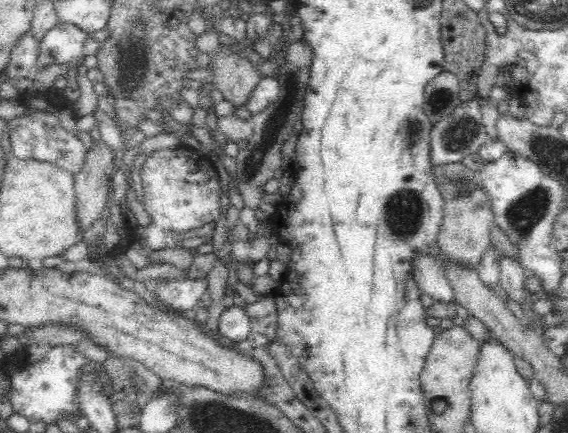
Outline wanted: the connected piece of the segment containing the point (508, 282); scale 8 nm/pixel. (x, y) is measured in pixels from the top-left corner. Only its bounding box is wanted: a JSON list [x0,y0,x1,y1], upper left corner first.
[498,252,530,303]

